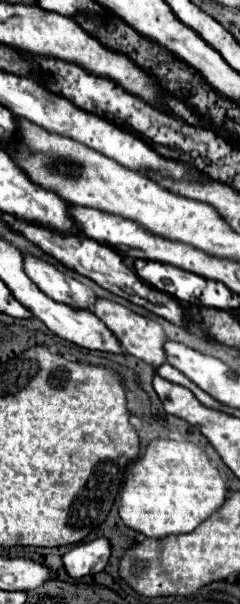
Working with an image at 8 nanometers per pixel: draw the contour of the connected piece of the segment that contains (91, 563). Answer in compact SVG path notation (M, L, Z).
M96 538L88 544L74 546L62 556L66 574L70 578L84 578L104 570L110 558L110 542L106 538Z

